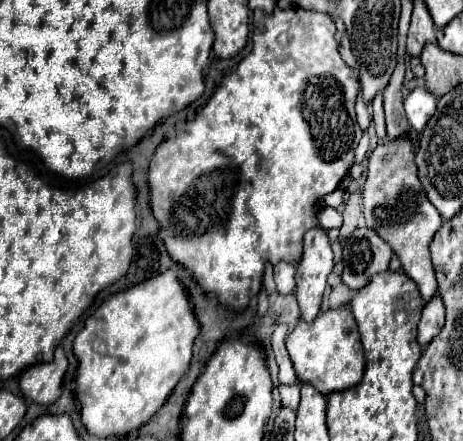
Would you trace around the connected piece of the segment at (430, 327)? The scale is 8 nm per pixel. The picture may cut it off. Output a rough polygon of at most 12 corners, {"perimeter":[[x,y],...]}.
{"perimeter":[[439,293],[423,307],[417,341],[425,347],[443,327]]}

